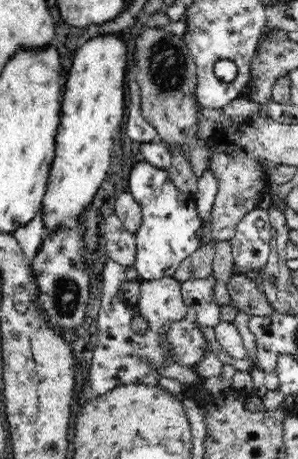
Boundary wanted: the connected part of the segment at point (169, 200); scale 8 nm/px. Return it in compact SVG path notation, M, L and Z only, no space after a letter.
M141 158L138 161L140 163L134 163L132 166L128 180L129 192L136 198L143 213L140 229L135 233L137 247L135 267L138 270L138 277L145 281L174 278L180 263L187 259L198 247L201 247L200 237L196 236L196 231L201 229L200 214L198 214L194 197L181 192L176 187L169 176L169 171L158 169Z

